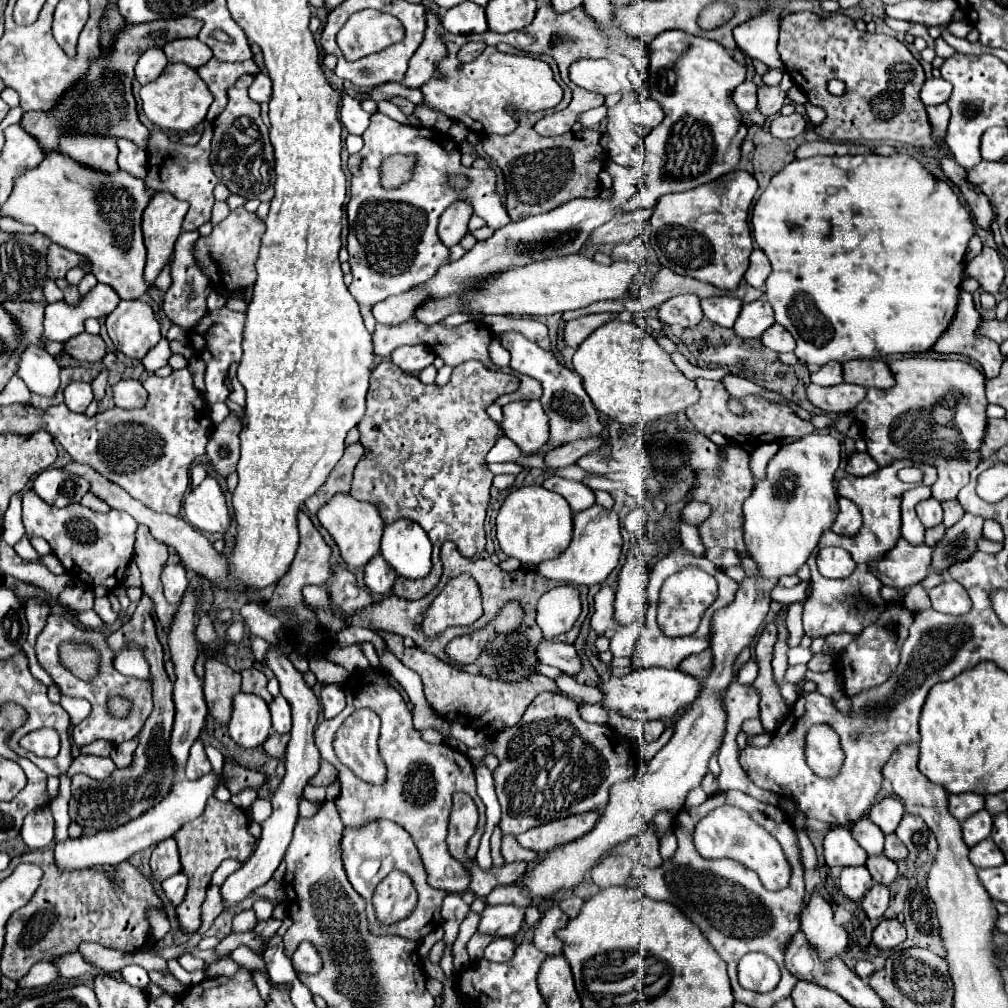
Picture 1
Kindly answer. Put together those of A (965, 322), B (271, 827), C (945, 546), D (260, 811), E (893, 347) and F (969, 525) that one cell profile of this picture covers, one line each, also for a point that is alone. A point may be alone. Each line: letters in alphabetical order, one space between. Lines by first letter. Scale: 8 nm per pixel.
A
B
C F
D
E

